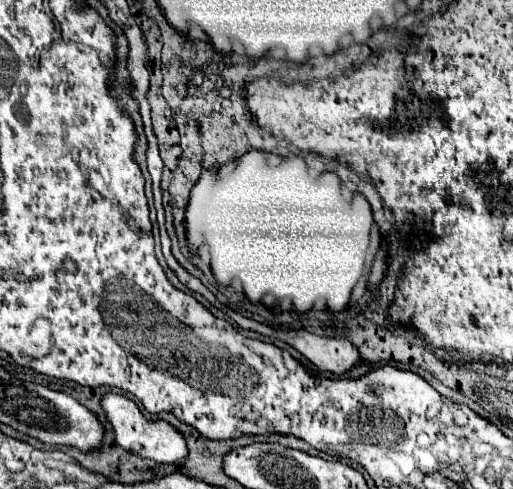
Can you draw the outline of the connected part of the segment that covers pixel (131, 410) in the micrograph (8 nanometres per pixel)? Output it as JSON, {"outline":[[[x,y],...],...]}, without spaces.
{"outline":[[[106,393],[106,395],[102,395],[100,405],[102,405],[102,411],[104,411],[108,423],[114,429],[114,439],[122,449],[126,449],[134,455],[140,455],[144,459],[152,459],[156,463],[180,463],[186,457],[184,437],[166,421],[148,421],[140,413],[140,409],[136,407],[134,401],[126,399],[124,395],[118,395],[118,393]]]}

